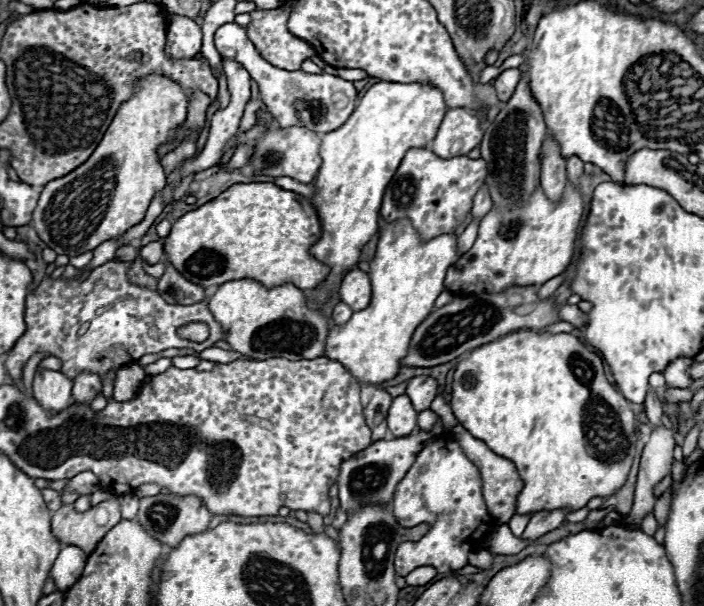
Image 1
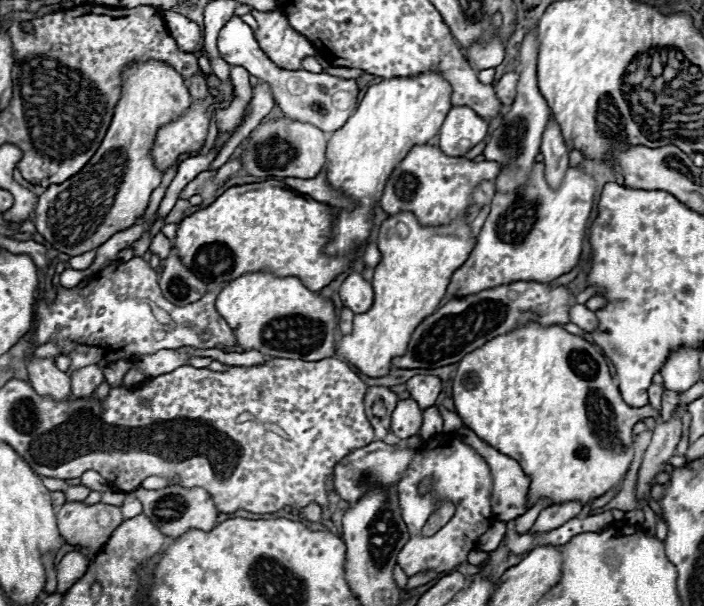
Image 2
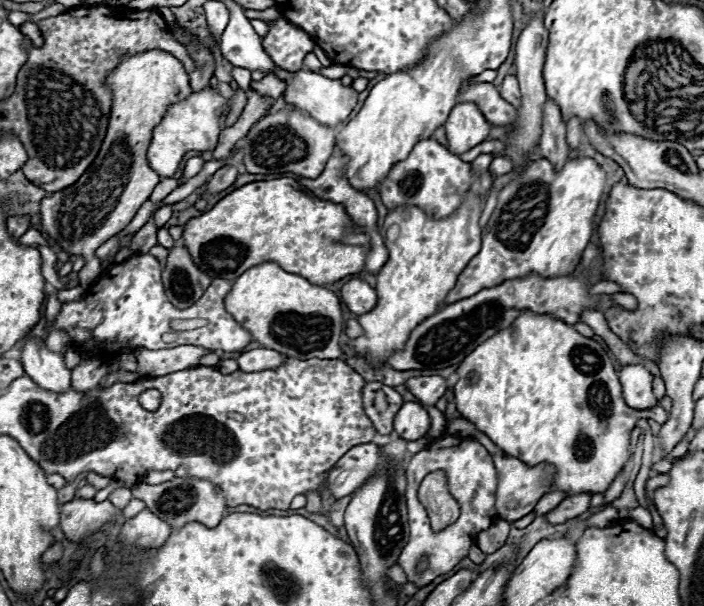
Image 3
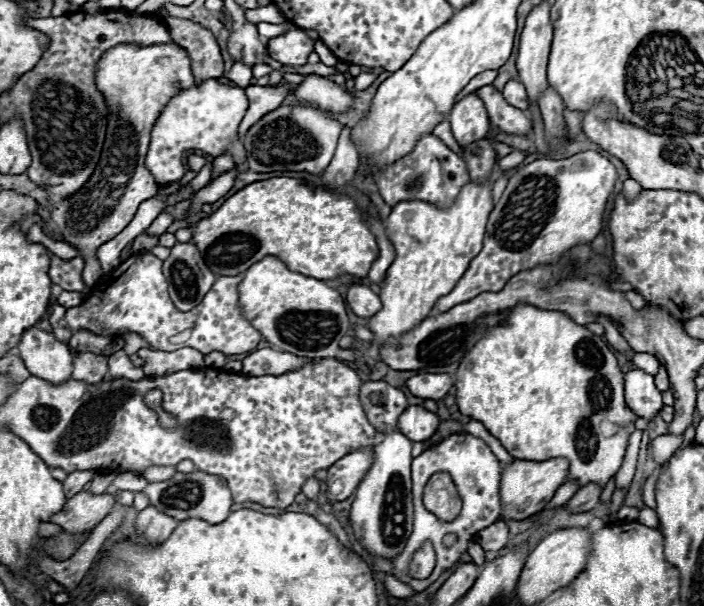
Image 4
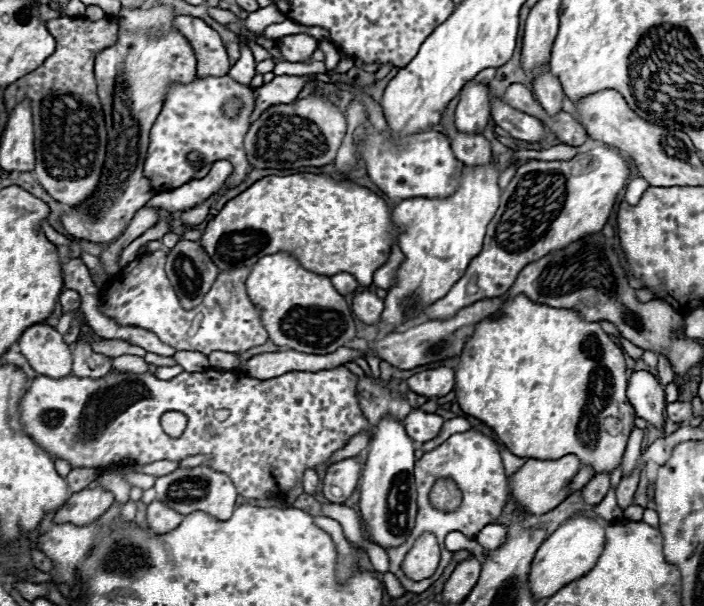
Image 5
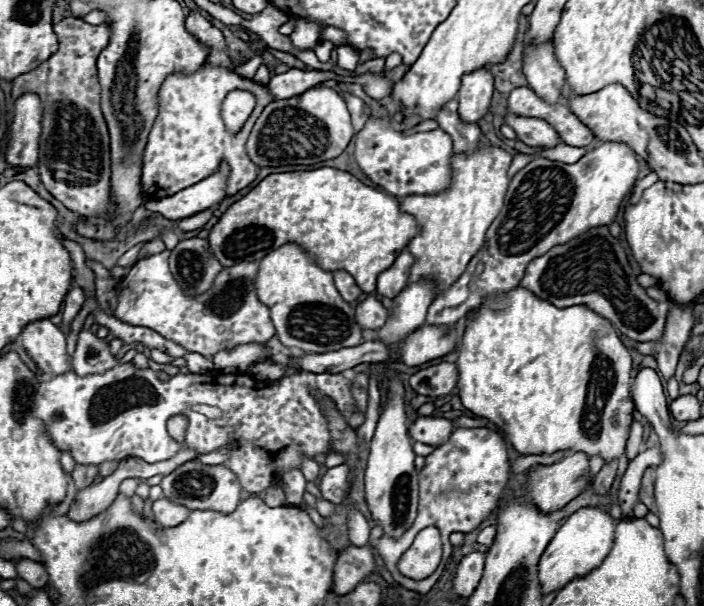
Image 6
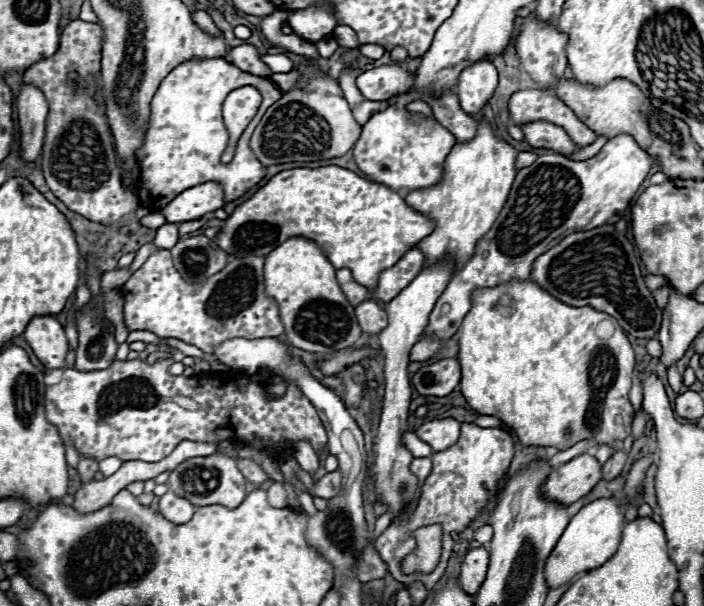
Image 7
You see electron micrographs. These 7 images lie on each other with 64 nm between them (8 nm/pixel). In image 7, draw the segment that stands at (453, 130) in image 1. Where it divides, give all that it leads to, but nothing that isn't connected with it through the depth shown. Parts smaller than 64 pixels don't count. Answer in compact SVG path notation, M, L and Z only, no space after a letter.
M488 60L476 62L470 68L462 70L456 86L456 96L460 100L462 112L466 112L468 116L476 116L478 112L482 112L482 108L492 98L496 86L498 72Z

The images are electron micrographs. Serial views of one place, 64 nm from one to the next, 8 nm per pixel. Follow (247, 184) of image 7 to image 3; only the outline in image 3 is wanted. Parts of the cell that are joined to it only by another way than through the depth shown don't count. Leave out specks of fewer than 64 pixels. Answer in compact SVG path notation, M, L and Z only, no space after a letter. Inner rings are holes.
M208 86L202 92L192 92L184 102L170 106L166 116L162 118L162 122L154 128L154 138L148 148L150 168L154 172L158 172L160 178L168 178L168 176L176 174L186 152L214 150L220 130L232 126L238 120L244 104L246 104L246 94L242 90L234 90L232 98L222 98L218 92L214 92ZM224 104L228 104L228 106L224 108Z

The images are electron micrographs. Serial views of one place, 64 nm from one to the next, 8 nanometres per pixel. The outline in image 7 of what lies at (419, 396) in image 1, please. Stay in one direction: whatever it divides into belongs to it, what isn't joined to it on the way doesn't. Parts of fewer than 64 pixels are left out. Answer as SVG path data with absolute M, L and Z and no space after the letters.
M454 358L420 368L412 376L412 386L420 396L448 396L460 382L460 364Z

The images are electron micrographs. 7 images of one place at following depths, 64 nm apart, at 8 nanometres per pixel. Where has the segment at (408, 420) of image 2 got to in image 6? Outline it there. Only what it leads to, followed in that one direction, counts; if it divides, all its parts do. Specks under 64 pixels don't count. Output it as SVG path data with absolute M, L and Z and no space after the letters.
M418 416L410 424L410 438L424 444L440 446L452 436L452 420L446 418L434 418L434 416Z

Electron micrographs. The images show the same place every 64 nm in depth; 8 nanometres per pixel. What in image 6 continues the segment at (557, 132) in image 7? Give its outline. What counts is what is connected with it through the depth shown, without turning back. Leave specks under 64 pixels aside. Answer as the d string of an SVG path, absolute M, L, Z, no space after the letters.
M506 112L502 120L506 126L510 126L516 132L518 140L526 142L528 146L552 148L556 144L562 144L562 140L552 130L552 126L540 118L526 118L526 116L516 116L512 112Z

